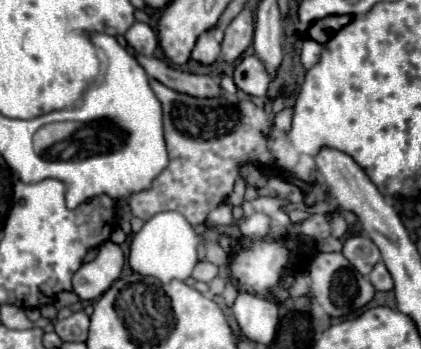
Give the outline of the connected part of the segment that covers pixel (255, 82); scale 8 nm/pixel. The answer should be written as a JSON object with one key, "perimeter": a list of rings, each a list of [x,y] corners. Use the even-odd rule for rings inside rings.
{"perimeter":[[[244,56],[234,70],[236,86],[250,96],[266,96],[270,78],[264,72],[264,64],[258,56]]]}

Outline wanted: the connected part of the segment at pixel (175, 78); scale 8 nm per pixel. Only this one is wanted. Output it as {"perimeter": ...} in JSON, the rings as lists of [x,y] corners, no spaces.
{"perimeter":[[[138,54],[136,60],[146,70],[146,74],[150,78],[162,82],[164,86],[168,86],[176,92],[196,96],[196,98],[218,98],[218,96],[224,94],[222,88],[220,88],[218,78],[180,72],[180,70],[172,68],[170,64],[158,60],[158,58],[148,58],[148,56],[142,56],[142,54]]]}

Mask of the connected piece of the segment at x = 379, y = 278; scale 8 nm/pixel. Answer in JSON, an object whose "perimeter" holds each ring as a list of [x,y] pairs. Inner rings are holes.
{"perimeter":[[[378,262],[376,266],[374,266],[374,270],[370,272],[370,282],[372,282],[372,286],[376,288],[376,290],[382,290],[382,292],[388,292],[388,290],[392,290],[394,288],[394,282],[392,282],[392,276],[390,276],[390,272],[388,272],[388,268],[382,264],[382,262]]]}

